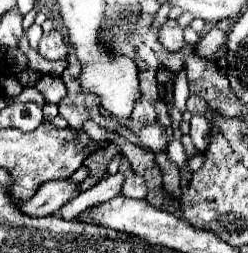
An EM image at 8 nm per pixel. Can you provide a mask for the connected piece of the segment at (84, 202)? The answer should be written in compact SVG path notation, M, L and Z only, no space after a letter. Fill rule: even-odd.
M118 172L114 176L108 176L104 180L98 182L98 186L86 190L86 192L80 192L76 198L72 198L70 202L66 202L58 214L64 218L64 220L76 220L76 216L80 212L84 212L86 208L94 206L94 204L102 204L102 202L108 202L116 196L122 194L122 186L124 186L124 180L126 180L126 174Z

